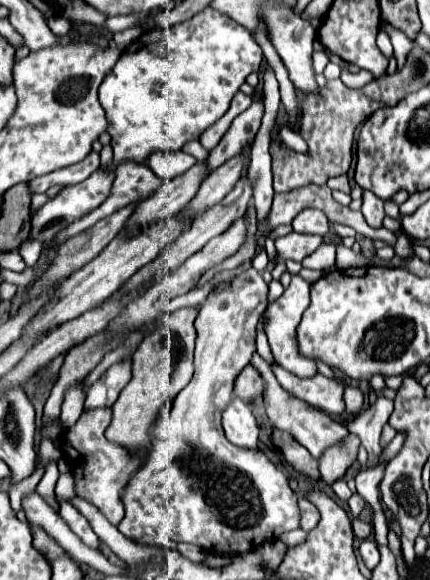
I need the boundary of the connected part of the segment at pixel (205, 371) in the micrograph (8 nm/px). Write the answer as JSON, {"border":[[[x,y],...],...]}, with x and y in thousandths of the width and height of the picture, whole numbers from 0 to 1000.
{"border":[[[581,460],[577,467],[567,467],[553,481],[544,481],[540,488],[526,488],[526,491],[507,491],[498,505],[484,509],[484,516],[470,522],[470,533],[451,553],[451,564],[456,564],[456,609],[451,609],[451,650],[447,657],[405,684],[405,691],[386,695],[372,712],[367,712],[367,722],[363,722],[363,733],[353,736],[353,774],[349,774],[349,784],[344,784],[344,795],[330,802],[330,809],[298,829],[298,836],[288,840],[288,850],[284,850],[284,867],[293,874],[293,888],[288,895],[279,898],[274,912],[284,922],[293,922],[298,929],[316,933],[316,936],[330,936],[330,940],[377,940],[377,943],[400,943],[400,936],[447,936],[447,940],[460,940],[465,947],[474,950],[488,950],[488,953],[521,953],[521,957],[558,957],[558,953],[577,953],[586,947],[595,947],[600,940],[609,940],[614,933],[628,933],[628,929],[642,929],[651,919],[665,919],[665,916],[679,916],[679,912],[693,912],[693,860],[688,853],[679,850],[679,843],[670,840],[670,822],[665,816],[647,812],[642,802],[605,778],[605,774],[563,774],[553,767],[540,767],[526,750],[521,750],[521,740],[512,733],[512,712],[521,709],[521,698],[530,698],[530,691],[540,688],[540,664],[544,664],[544,653],[549,647],[558,643],[558,636],[567,636],[577,629],[577,622],[586,619],[586,609],[595,605],[595,560],[600,560],[600,550],[605,543],[619,536],[623,529],[623,491],[614,488],[609,474]]]}

